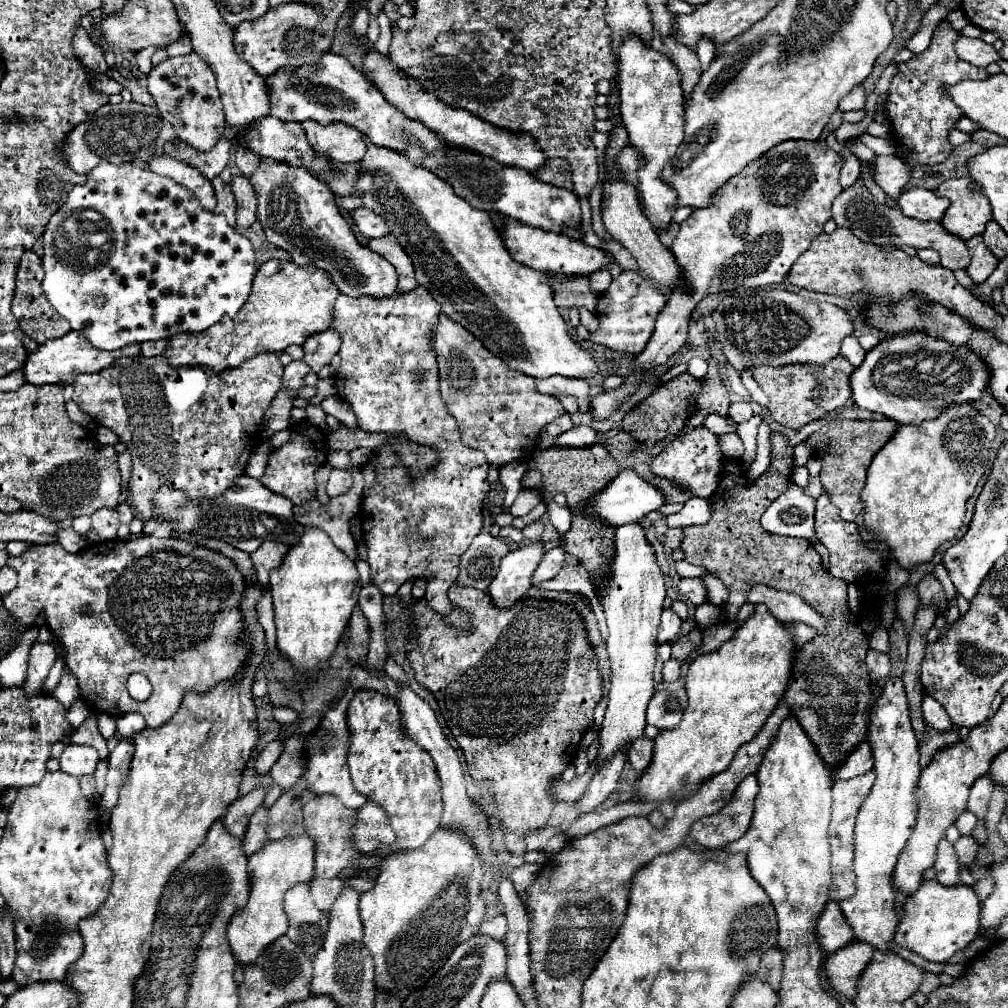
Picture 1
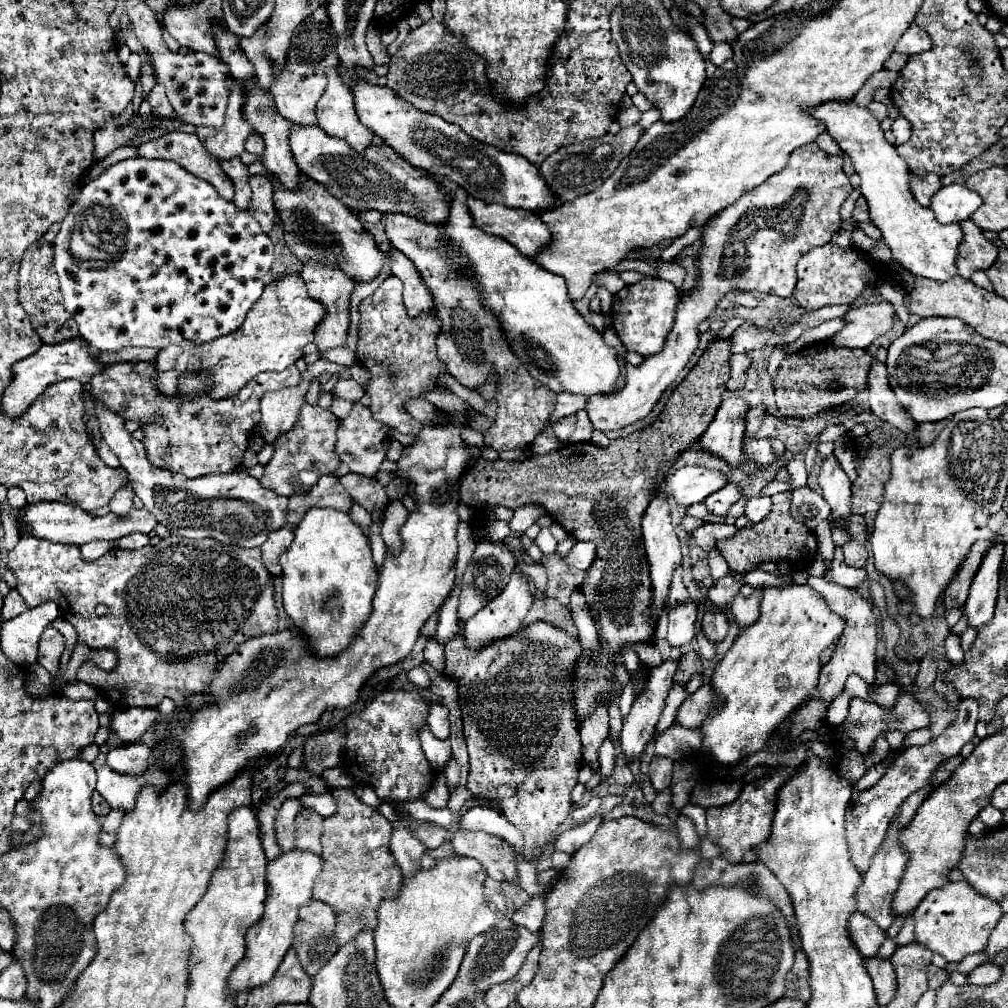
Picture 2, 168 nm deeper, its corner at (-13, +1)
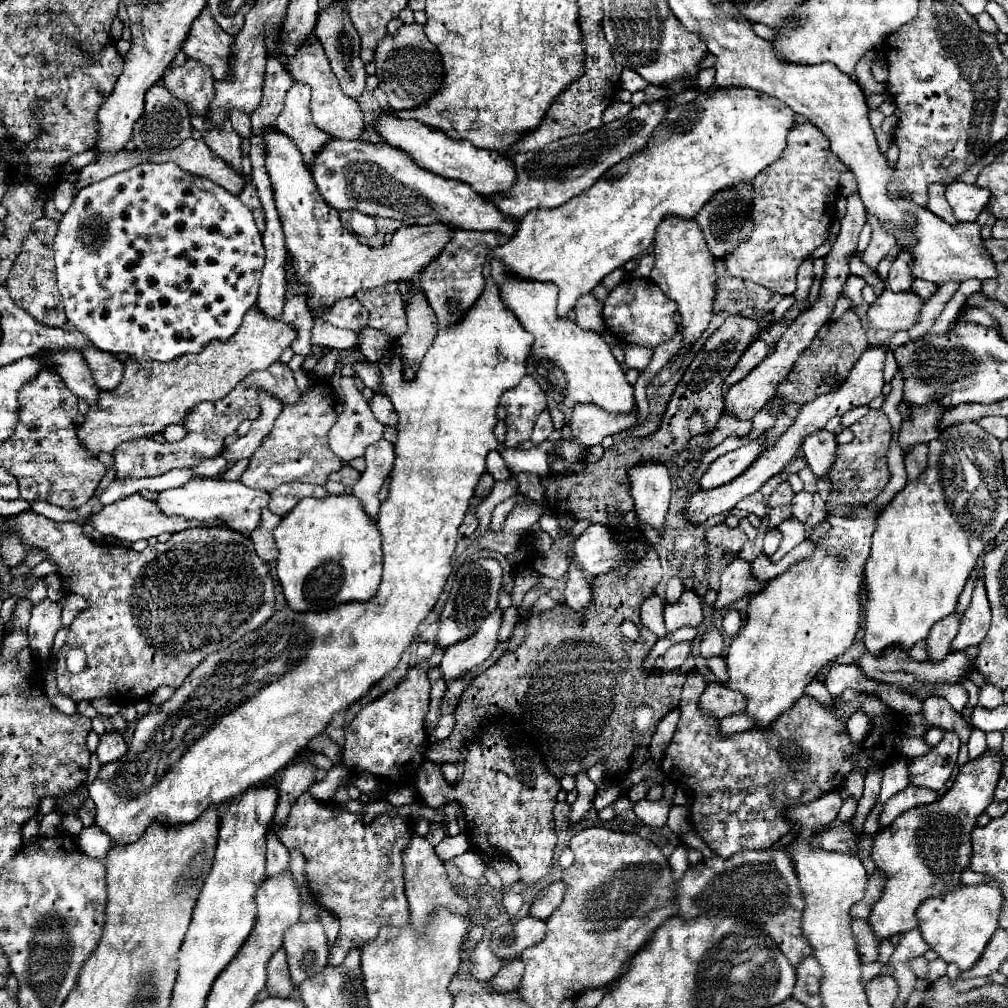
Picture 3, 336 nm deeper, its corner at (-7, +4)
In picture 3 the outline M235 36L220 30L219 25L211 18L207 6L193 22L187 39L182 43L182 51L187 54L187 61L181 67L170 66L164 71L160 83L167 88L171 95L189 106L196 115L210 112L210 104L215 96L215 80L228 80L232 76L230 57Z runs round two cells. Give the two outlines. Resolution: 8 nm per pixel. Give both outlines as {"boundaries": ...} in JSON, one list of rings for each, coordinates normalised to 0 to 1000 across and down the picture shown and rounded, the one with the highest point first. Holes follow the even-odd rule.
{"boundaries":[[[[204,6],[191,22],[186,39],[181,43],[181,51],[187,58],[208,65],[211,77],[215,80],[226,79],[230,75],[228,57],[232,41],[233,36],[218,30]]],[[[186,58],[186,61],[180,66],[169,65],[163,70],[159,82],[166,87],[170,94],[175,98],[179,98],[188,105],[194,114],[203,114],[208,111],[208,103],[211,95],[213,95],[213,79],[210,74],[208,65],[199,63],[196,60]]]]}

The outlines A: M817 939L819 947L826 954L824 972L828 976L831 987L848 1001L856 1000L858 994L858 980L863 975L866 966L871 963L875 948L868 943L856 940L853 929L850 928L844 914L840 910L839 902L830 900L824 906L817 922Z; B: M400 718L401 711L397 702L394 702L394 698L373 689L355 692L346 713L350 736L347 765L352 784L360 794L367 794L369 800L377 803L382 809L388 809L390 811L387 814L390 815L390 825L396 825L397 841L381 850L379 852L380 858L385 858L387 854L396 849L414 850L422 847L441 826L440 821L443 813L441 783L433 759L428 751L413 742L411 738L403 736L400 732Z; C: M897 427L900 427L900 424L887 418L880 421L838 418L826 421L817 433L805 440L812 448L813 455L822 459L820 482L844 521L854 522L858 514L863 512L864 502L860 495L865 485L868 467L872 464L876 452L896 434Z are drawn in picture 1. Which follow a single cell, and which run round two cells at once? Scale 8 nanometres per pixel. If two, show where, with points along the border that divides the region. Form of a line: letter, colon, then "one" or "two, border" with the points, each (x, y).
A: two, border (855, 940), (840, 949), (826, 955)
B: one
C: one

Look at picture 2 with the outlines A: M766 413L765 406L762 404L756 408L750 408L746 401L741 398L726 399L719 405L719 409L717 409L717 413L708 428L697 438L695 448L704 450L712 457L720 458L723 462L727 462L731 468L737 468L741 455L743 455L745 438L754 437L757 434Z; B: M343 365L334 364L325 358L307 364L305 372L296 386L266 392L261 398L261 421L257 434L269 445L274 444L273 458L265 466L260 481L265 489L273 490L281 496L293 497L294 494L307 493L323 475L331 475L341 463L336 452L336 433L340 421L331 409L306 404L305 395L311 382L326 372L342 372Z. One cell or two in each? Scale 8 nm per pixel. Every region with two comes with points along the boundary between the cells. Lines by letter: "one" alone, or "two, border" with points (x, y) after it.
A: two, border (750, 408), (745, 413), (743, 419), (746, 437)
B: two, border (305, 402), (300, 408), (295, 424), (274, 443)

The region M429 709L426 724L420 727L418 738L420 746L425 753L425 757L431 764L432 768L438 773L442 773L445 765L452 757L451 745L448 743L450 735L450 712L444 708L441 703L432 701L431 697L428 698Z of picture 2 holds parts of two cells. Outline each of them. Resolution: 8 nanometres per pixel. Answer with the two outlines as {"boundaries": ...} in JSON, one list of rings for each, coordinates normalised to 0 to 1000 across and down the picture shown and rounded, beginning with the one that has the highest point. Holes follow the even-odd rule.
{"boundaries":[[[[425,692],[426,703],[423,717],[433,732],[444,735],[446,729],[446,706],[438,697],[429,695]]],[[[424,717],[417,721],[415,732],[426,758],[428,758],[429,762],[435,767],[438,767],[438,764],[441,763],[441,759],[448,751],[446,737],[433,732]]]]}

